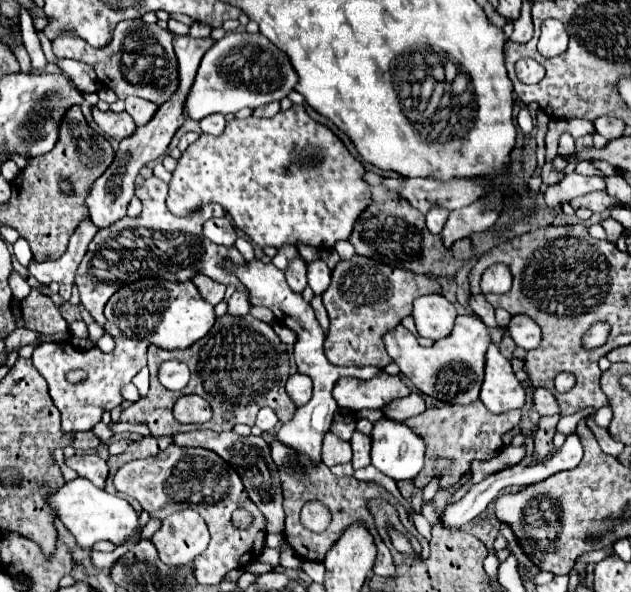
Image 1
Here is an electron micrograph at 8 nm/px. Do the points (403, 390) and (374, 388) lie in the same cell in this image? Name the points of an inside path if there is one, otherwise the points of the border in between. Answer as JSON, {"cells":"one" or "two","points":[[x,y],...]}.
{"cells":"one","points":[[389,386]]}

